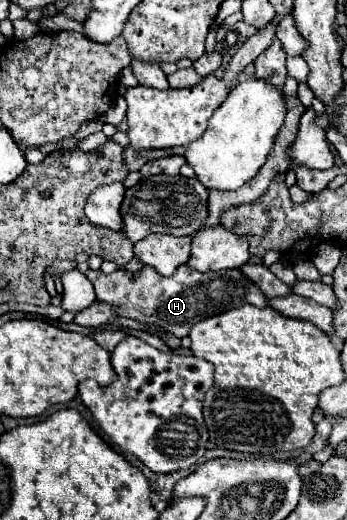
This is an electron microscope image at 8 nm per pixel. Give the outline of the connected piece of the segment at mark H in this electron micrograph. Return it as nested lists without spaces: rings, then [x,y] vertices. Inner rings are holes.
[[[181,264],[173,276],[159,276],[159,272],[149,266],[143,266],[143,270],[139,272],[117,270],[113,274],[103,274],[101,270],[87,270],[85,276],[95,286],[97,300],[115,306],[119,316],[133,318],[137,322],[159,324],[177,338],[185,338],[191,326],[197,324],[197,320],[205,320],[231,308],[239,308],[241,304],[267,308],[269,302],[267,296],[259,290],[259,286],[251,282],[239,268],[203,274],[191,270],[187,264]]]

